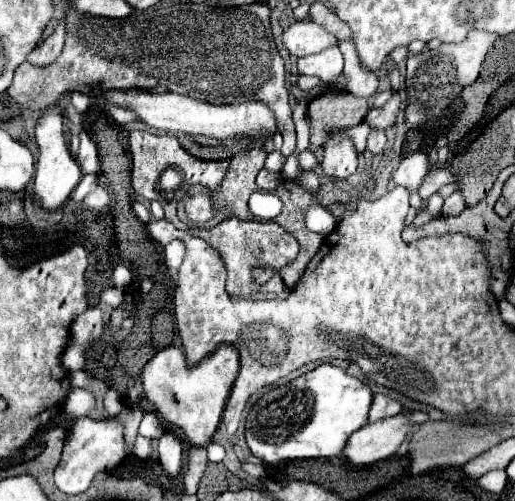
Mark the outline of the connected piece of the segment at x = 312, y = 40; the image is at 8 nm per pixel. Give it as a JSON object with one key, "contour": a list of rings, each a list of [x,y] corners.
{"contour":[[[295,21],[283,29],[283,45],[293,57],[305,57],[309,53],[319,53],[331,45],[337,45],[335,35],[327,33],[313,21]]]}

